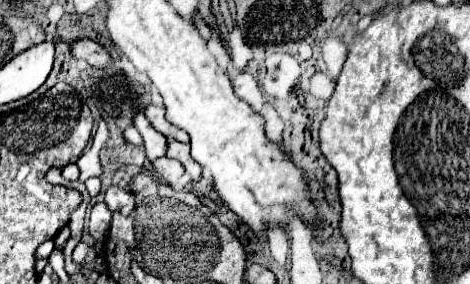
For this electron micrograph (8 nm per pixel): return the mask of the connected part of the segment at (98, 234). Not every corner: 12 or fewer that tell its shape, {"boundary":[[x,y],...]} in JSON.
{"boundary":[[96,203],[88,221],[90,237],[104,241],[110,231],[112,211]]}

